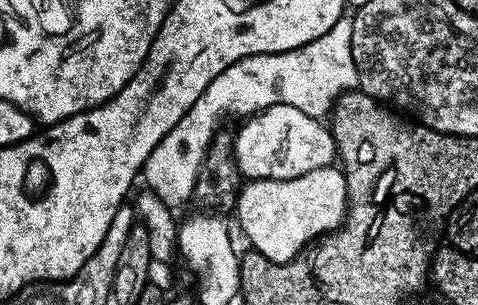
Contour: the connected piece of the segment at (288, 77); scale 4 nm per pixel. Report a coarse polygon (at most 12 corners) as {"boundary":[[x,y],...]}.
{"boundary":[[352,19],[227,66],[151,150],[143,184],[194,199],[229,108],[325,118],[358,87]]}

